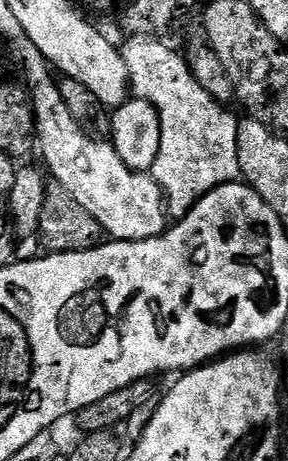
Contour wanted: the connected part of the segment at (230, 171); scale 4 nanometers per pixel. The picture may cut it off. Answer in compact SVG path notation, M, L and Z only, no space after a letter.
M136 35L127 38L126 47L121 48L126 68L130 74L130 91L133 98L147 99L158 108L159 112L167 113L174 107L174 127L178 132L174 135L174 143L164 141L160 145L160 153L156 157L152 174L154 180L162 187L162 194L171 212L185 213L191 211L209 191L235 182L242 175L240 169L240 153L238 152L239 116L234 116L219 100L206 92L204 85L196 81L191 73L186 56L181 50L169 47L165 38L153 35Z

